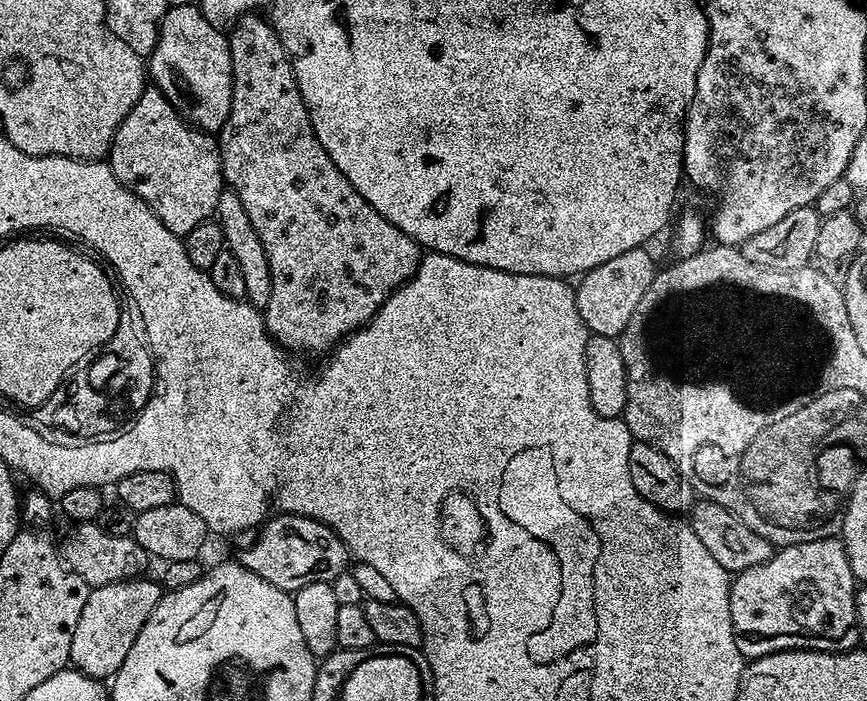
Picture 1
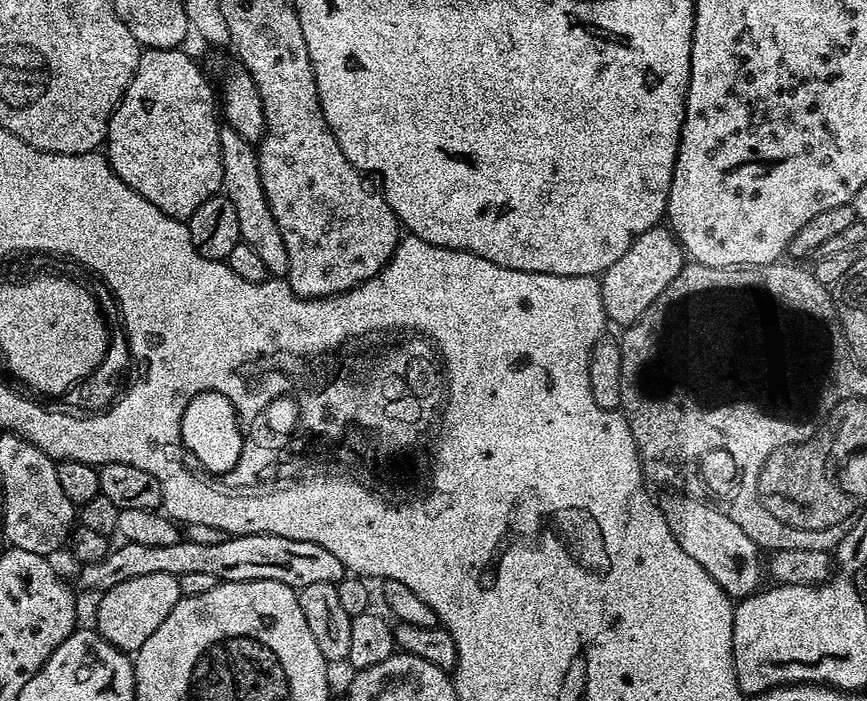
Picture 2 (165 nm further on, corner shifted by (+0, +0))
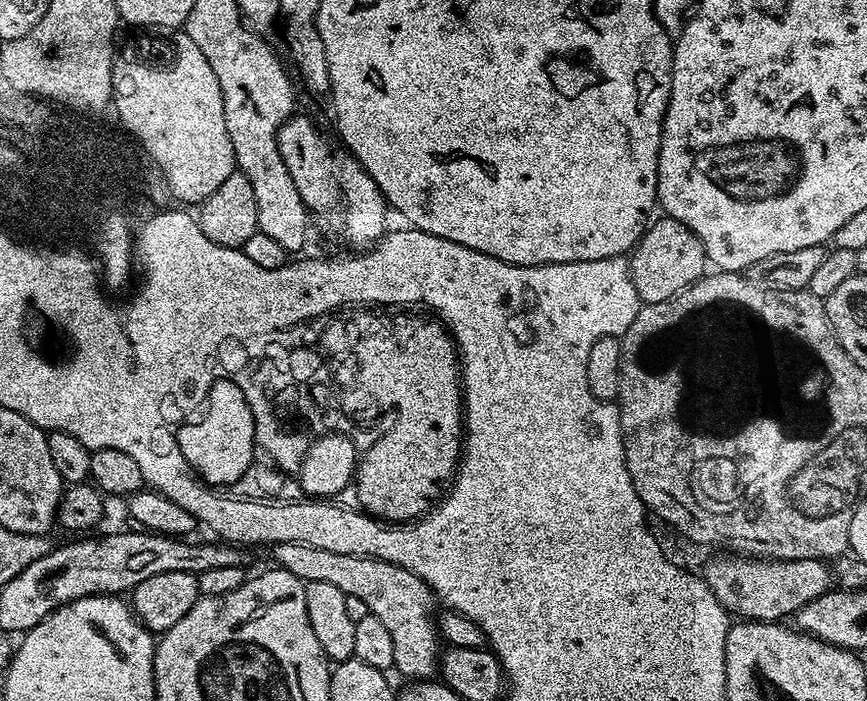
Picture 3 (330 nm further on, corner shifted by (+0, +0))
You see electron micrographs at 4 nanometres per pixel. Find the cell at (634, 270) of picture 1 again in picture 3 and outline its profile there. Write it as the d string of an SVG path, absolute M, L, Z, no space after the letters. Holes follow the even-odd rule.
M660 218L657 224L655 221L645 228L644 235L630 253L628 269L641 301L644 304L657 304L674 298L674 294L683 288L689 288L705 275L709 264L702 242L694 230L687 228L681 220Z

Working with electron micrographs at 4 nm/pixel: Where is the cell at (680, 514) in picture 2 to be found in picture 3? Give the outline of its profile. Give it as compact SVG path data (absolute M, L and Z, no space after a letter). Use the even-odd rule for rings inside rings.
M743 554L720 555L724 556L712 556L705 562L702 578L710 586L714 598L718 598L721 606L736 618L780 622L785 618L795 617L796 612L802 610L802 606L814 602L834 584L833 569L823 560L770 560Z

